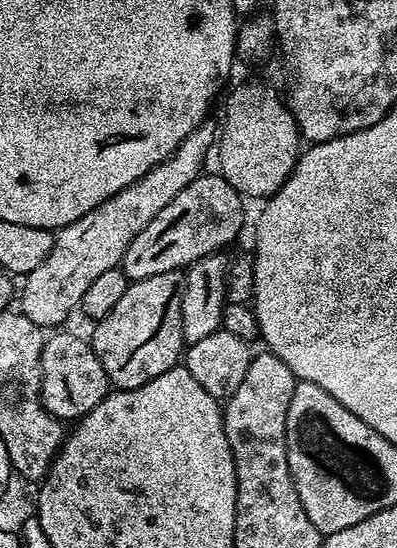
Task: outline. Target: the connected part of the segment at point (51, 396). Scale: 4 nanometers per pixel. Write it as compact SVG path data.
M57 329L46 338L41 354L41 403L49 414L55 419L62 421L76 421L95 407L99 401L103 401L109 396L111 384L99 357L93 352L93 344L88 338L80 339L77 335L72 335L66 329Z

